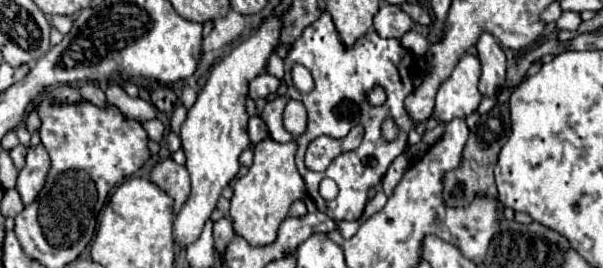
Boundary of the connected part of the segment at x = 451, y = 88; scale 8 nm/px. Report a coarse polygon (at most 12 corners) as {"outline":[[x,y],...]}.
{"outline":[[464,55],[436,95],[434,117],[476,111],[480,61]]}

